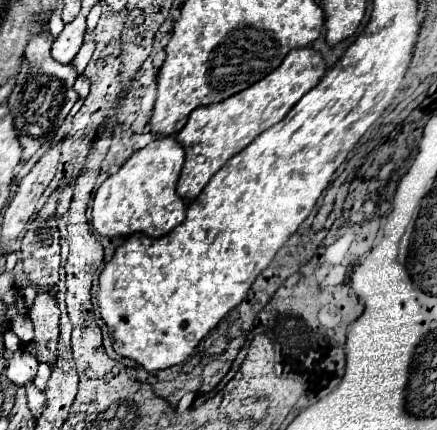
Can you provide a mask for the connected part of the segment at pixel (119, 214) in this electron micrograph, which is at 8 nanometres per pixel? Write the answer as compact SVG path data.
M164 136L156 138L150 142L146 148L138 150L132 154L130 160L118 170L118 174L112 174L102 182L94 196L94 206L92 206L92 226L100 236L128 236L142 232L146 236L166 236L172 232L186 216L186 204L184 200L176 194L176 182L180 178L180 170L184 164L184 148L174 136Z

